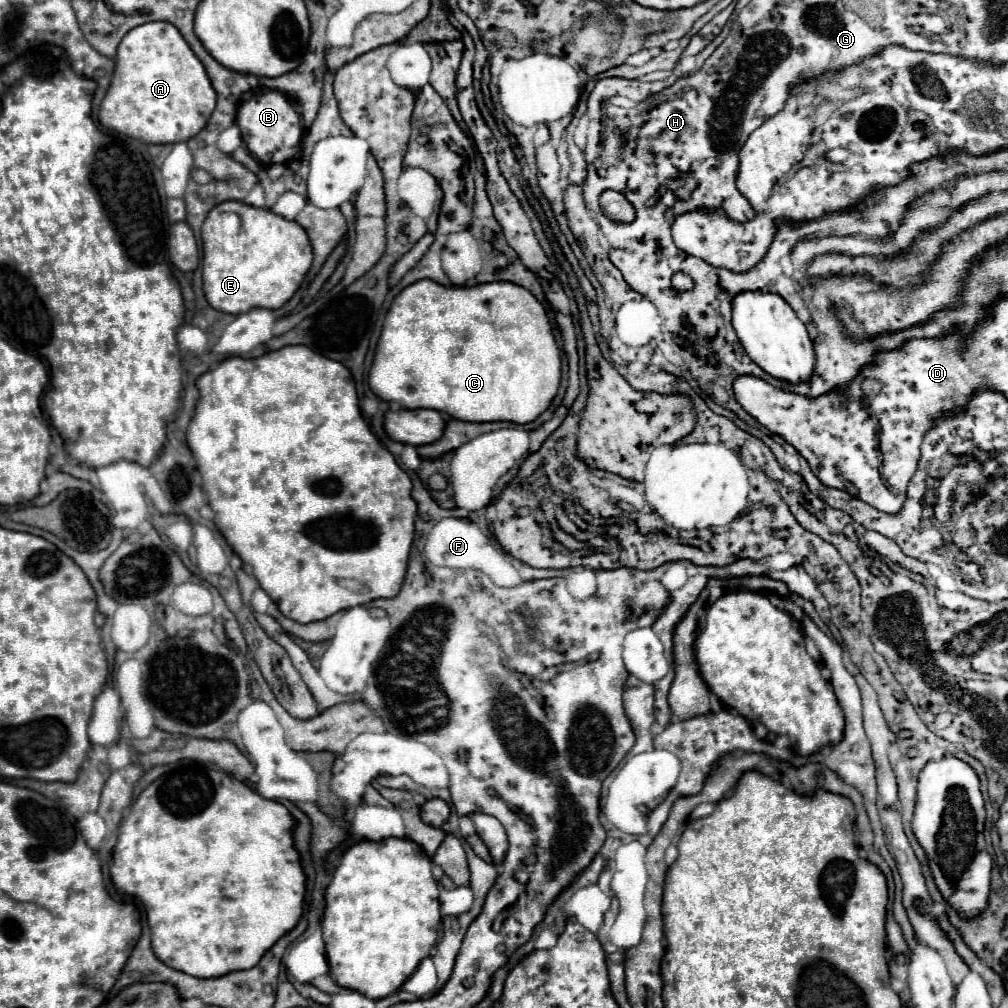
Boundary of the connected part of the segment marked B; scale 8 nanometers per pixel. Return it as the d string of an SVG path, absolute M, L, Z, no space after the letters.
M262 90L250 96L238 110L238 128L242 132L242 140L248 150L260 158L264 164L286 164L300 152L300 136L302 136L302 118L290 98L278 90Z

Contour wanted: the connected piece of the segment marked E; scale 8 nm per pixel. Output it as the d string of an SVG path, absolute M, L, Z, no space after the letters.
M238 200L222 202L208 212L202 224L202 244L202 278L206 300L212 308L228 314L242 314L252 308L280 308L294 296L312 266L312 246L308 234L300 224L296 224L294 220L286 220L266 208L248 206Z

